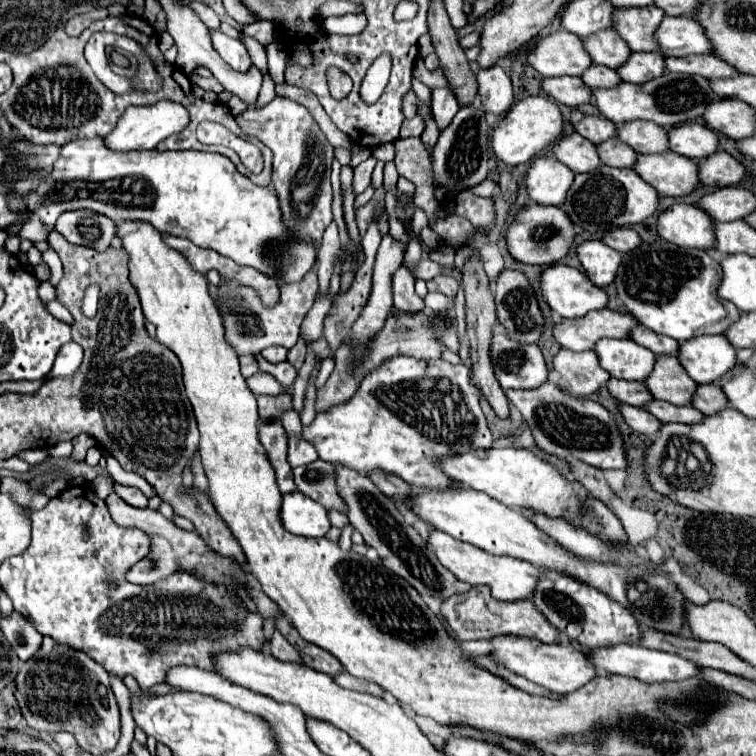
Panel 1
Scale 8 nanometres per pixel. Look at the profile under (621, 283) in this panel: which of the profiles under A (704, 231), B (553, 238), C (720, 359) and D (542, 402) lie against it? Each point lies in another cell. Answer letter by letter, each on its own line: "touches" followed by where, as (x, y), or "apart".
A: touches (682, 246)
B: apart
C: touches (700, 335)
D: apart

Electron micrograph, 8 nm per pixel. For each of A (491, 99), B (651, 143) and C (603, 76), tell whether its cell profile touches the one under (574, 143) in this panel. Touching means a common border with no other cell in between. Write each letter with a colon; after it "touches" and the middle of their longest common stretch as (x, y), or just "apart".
A: apart
B: apart
C: apart

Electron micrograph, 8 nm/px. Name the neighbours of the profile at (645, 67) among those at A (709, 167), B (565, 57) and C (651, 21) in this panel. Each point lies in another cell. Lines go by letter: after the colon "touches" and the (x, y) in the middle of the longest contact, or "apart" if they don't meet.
A: apart
B: apart
C: touches (645, 51)

